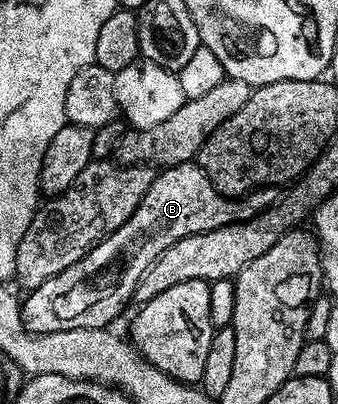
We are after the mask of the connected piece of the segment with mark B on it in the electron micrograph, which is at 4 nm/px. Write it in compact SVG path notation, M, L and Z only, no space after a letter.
M196 161L163 168L153 178L150 189L146 189L146 197L142 197L138 209L130 213L122 226L94 244L70 269L62 269L50 281L31 288L25 299L23 296L19 309L26 329L34 333L58 333L62 329L112 325L128 299L130 303L135 296L142 273L154 265L162 249L170 249L182 237L206 233L256 215L269 206L267 193L255 189L237 201L220 193Z

